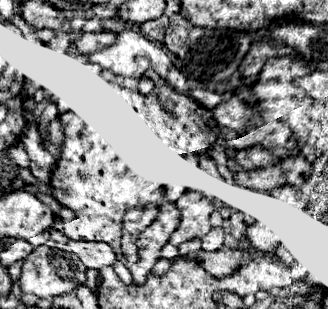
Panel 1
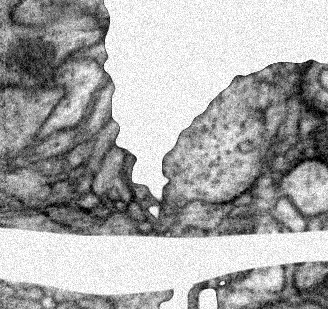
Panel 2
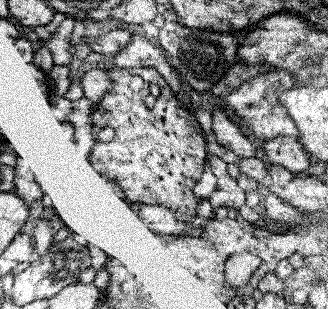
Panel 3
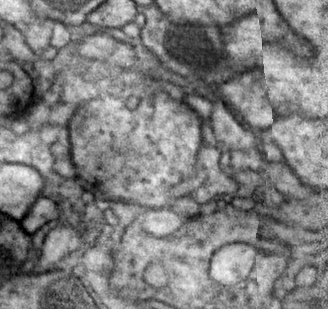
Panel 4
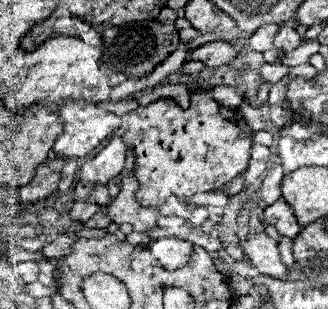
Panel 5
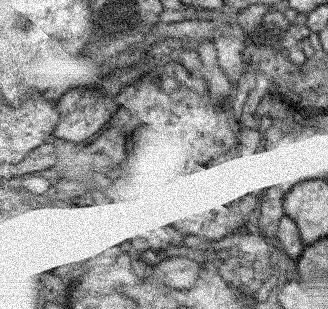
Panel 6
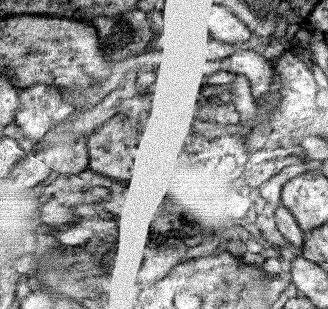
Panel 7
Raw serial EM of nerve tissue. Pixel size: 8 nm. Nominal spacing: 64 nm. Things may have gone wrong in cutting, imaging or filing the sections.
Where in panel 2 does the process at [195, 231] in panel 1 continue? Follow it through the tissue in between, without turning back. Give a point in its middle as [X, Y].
[113, 173]

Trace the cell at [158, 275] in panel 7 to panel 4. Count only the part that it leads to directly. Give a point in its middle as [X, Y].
[159, 223]

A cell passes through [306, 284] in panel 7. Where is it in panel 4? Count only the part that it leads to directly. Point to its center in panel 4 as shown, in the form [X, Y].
[61, 241]

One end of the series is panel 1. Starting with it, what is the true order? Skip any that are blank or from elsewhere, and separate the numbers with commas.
1, 2, 3, 4, 5, 6, 7

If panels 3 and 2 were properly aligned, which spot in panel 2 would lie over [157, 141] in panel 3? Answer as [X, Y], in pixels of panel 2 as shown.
[188, 147]

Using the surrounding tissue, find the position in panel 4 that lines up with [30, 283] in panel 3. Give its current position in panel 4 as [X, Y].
[61, 240]

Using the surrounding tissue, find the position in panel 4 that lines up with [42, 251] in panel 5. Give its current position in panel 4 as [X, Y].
[292, 255]

